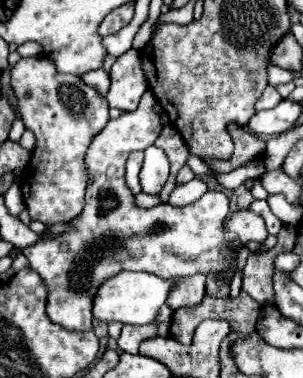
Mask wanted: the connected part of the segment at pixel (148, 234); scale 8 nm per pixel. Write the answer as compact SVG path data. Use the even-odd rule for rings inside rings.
M146 91L140 99L140 107L132 113L124 113L118 119L110 119L108 125L92 139L86 153L86 167L90 171L90 181L86 189L86 205L76 219L70 219L70 229L50 237L42 235L34 245L26 247L26 259L30 267L42 277L48 299L46 299L46 315L52 323L64 327L66 331L88 331L92 329L92 299L104 279L118 275L120 271L148 271L164 279L184 279L196 273L212 275L214 279L224 279L224 273L232 279L238 271L236 257L242 247L250 241L262 243L268 237L266 225L260 215L252 211L238 211L232 221L226 221L225 211L229 211L229 199L220 191L206 191L198 201L186 207L172 207L168 203L160 203L152 209L140 209L136 205L134 193L126 185L124 179L124 163L132 151L144 151L150 147L162 131L162 123L158 113L152 111L156 97Z

